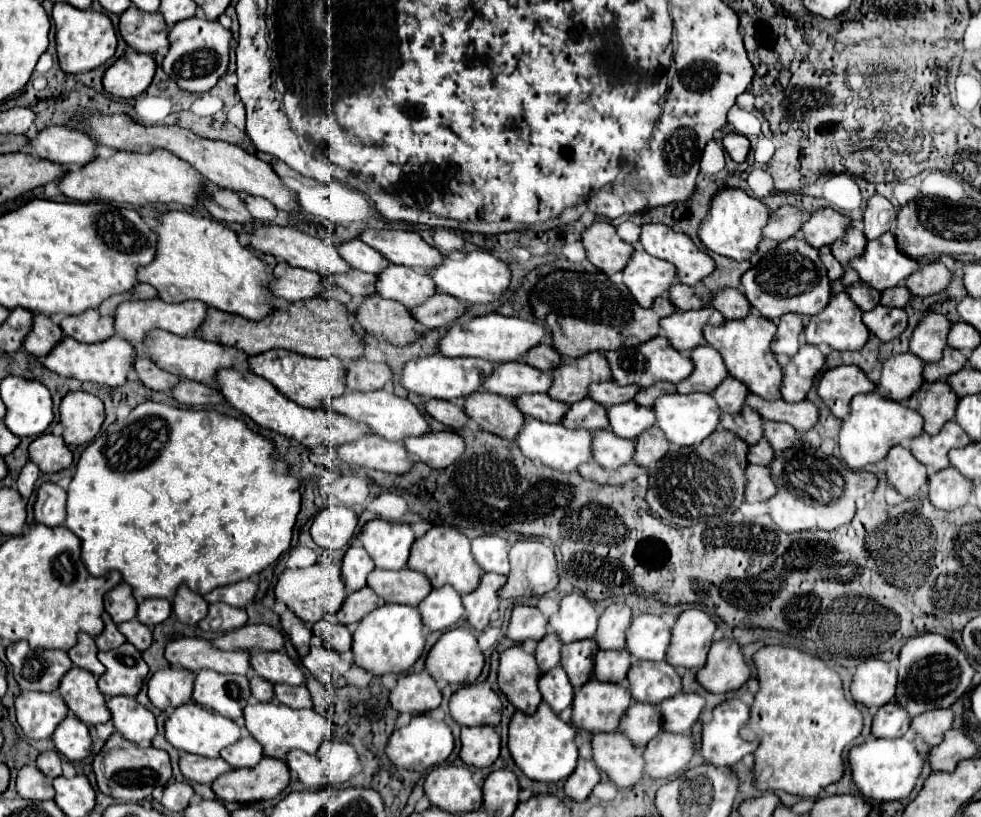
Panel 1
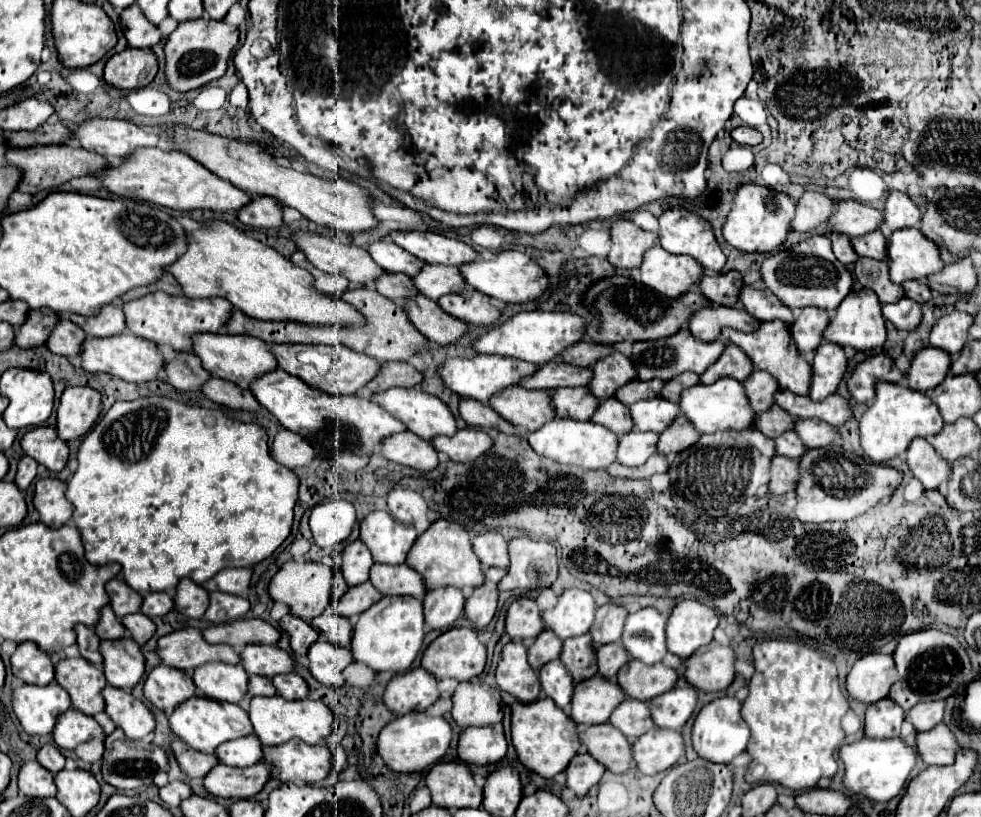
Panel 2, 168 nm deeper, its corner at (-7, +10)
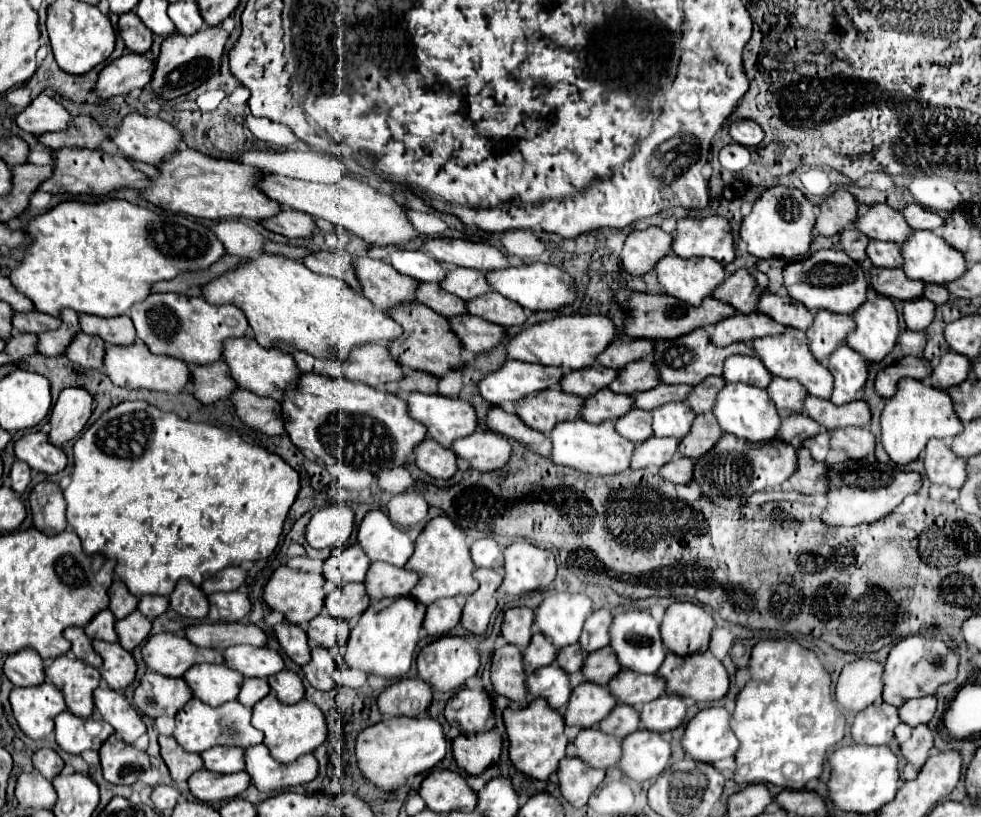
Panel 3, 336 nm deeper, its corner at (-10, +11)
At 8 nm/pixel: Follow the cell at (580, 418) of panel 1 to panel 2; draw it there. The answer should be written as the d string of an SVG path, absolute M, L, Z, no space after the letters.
M616 398L604 400L600 404L600 408L594 412L592 422L606 426L608 430L612 430L618 436L628 434L634 428L634 422L632 422L632 416L630 416L630 408L624 406L622 402L618 402Z

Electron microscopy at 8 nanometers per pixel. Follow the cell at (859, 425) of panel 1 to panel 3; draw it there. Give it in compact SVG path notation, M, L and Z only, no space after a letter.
M899 379L895 395L885 403L881 413L881 445L893 463L907 465L915 461L929 439L951 439L963 431L963 423L953 413L951 399L945 391L931 387L925 381Z

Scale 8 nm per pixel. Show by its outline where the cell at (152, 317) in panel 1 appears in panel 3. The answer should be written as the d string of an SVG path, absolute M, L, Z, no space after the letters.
M153 293L147 297L147 301L135 303L131 307L131 321L135 323L137 337L149 347L151 353L157 355L171 355L177 357L189 365L205 365L221 359L221 347L227 337L243 337L247 331L247 319L241 309L235 305L211 305L203 297L185 297L175 293Z

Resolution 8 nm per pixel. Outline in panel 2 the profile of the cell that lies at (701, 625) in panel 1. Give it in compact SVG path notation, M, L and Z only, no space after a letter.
M682 600L674 606L666 624L666 646L682 660L700 646L712 642L718 616L698 600Z

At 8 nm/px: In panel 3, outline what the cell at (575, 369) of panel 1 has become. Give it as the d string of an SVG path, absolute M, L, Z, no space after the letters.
M639 359L627 367L623 367L617 375L617 379L609 385L609 389L613 393L639 393L645 389L653 389L655 385L659 385L659 373L655 371L651 361Z

